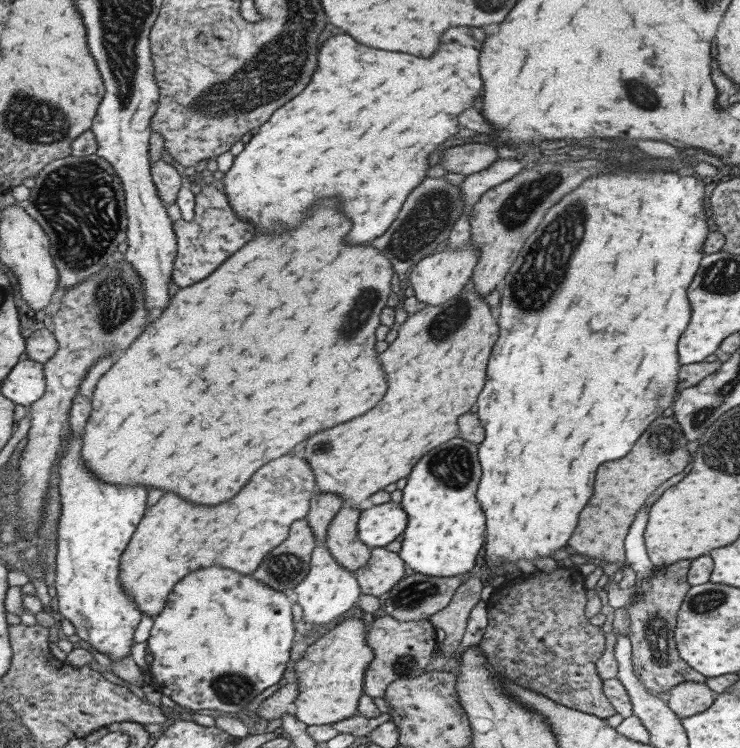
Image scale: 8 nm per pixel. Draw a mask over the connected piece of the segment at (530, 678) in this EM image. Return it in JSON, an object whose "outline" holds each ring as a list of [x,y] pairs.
{"outline":[[[559,567],[551,573],[545,573],[539,570],[533,575],[528,575],[522,584],[528,584],[528,588],[497,588],[489,592],[487,600],[487,628],[482,641],[479,643],[479,647],[487,658],[488,665],[492,668],[496,674],[503,676],[504,678],[515,682],[516,684],[545,697],[551,698],[553,701],[557,701],[558,704],[567,706],[568,708],[579,710],[588,714],[593,714],[598,718],[606,720],[612,715],[615,715],[615,706],[606,698],[603,691],[603,680],[600,678],[598,671],[596,671],[596,662],[600,660],[603,650],[605,649],[605,634],[588,634],[588,626],[590,626],[589,620],[585,616],[585,606],[587,603],[586,595],[587,589],[584,587],[585,576],[576,570],[576,567]]]}

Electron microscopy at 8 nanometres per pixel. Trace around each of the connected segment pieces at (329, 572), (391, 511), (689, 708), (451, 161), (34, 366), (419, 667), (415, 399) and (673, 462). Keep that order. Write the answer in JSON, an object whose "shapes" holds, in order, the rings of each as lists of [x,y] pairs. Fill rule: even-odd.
{"shapes":[[[[317,546],[311,554],[311,565],[304,580],[294,588],[296,603],[302,607],[306,622],[314,622],[316,626],[338,622],[338,616],[348,612],[359,601],[361,588],[355,573],[341,567],[326,546]]],[[[393,501],[363,510],[358,521],[358,536],[370,548],[382,548],[405,531],[408,515]]],[[[682,682],[669,691],[668,708],[681,719],[704,712],[718,695],[705,682]]],[[[480,142],[450,148],[443,156],[440,163],[450,172],[449,174],[462,173],[466,177],[487,169],[496,159],[499,159],[497,148]]],[[[32,359],[18,362],[2,384],[2,394],[26,408],[46,392],[43,364]]],[[[382,616],[368,624],[366,642],[375,652],[372,663],[364,671],[364,692],[372,698],[383,698],[388,685],[398,679],[412,679],[425,674],[435,654],[435,627],[429,622],[400,622],[392,616]]],[[[462,290],[457,297],[450,298],[441,305],[425,305],[425,308],[409,315],[409,317],[400,326],[398,338],[390,344],[390,348],[386,352],[380,354],[380,362],[384,372],[388,374],[388,392],[384,394],[384,398],[376,404],[376,408],[368,410],[368,414],[362,414],[360,418],[354,418],[352,422],[344,422],[340,426],[334,426],[330,430],[324,430],[312,438],[308,438],[308,444],[304,448],[304,458],[310,462],[310,466],[316,475],[318,488],[316,492],[337,494],[344,502],[348,502],[352,508],[358,509],[358,505],[362,500],[370,498],[375,492],[381,491],[388,484],[398,482],[400,478],[407,477],[411,473],[412,467],[429,451],[440,444],[444,444],[447,440],[458,436],[458,418],[466,412],[470,412],[470,408],[476,404],[476,398],[486,382],[486,362],[490,358],[492,346],[498,340],[498,321],[497,312],[490,308],[485,298],[479,295],[475,290]]],[[[672,417],[658,418],[652,422],[652,426],[640,436],[636,442],[636,450],[632,448],[628,456],[606,462],[596,472],[594,482],[594,494],[588,506],[580,512],[580,522],[576,526],[576,532],[568,540],[568,544],[580,552],[592,558],[607,560],[608,562],[623,562],[623,578],[618,583],[621,589],[632,587],[636,584],[636,572],[626,564],[624,538],[642,508],[644,500],[668,478],[680,474],[688,464],[688,450],[686,450],[686,438],[680,430],[676,419]]]]}

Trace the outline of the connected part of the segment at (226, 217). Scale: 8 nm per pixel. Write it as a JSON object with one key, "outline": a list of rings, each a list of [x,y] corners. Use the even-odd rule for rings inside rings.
{"outline":[[[204,185],[200,193],[195,194],[195,215],[190,222],[180,219],[173,223],[176,235],[177,254],[174,261],[173,281],[176,286],[192,286],[212,274],[228,256],[244,246],[254,236],[254,226],[250,222],[238,220],[229,198],[213,185]],[[220,241],[236,244],[220,244]]]}

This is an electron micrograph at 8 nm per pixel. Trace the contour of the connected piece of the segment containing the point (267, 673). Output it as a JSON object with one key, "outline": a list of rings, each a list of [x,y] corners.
{"outline":[[[210,566],[184,576],[171,592],[164,610],[153,618],[154,626],[147,640],[153,658],[150,684],[191,712],[220,710],[244,714],[245,706],[255,696],[280,682],[284,676],[296,634],[293,605],[282,591],[271,589],[261,580],[256,582],[252,576],[242,576],[220,566]]]}

